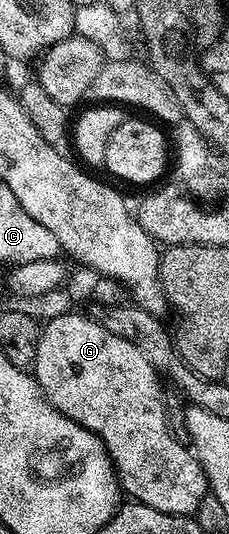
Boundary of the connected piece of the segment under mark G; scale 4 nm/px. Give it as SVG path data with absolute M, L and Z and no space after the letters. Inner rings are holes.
M69 311L48 319L41 328L34 376L44 392L44 398L57 411L98 435L100 442L108 449L112 466L116 468L121 490L127 496L129 493L133 502L149 505L163 513L187 517L195 514L202 499L209 496L208 480L195 452L178 440L168 425L169 410L164 409L164 393L160 390L161 374L150 367L146 355L142 355L134 343L118 339L118 335L106 331L106 327L93 321L91 316L84 314L83 317L76 311Z

